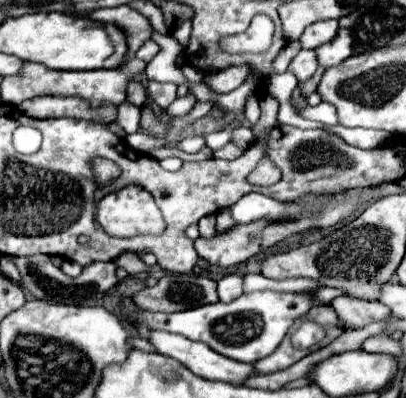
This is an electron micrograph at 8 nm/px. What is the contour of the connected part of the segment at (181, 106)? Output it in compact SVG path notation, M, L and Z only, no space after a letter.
M190 91L186 96L176 98L176 100L164 110L164 114L168 114L168 116L186 116L186 114L194 108L194 104L196 104L196 96L194 96L194 92Z

